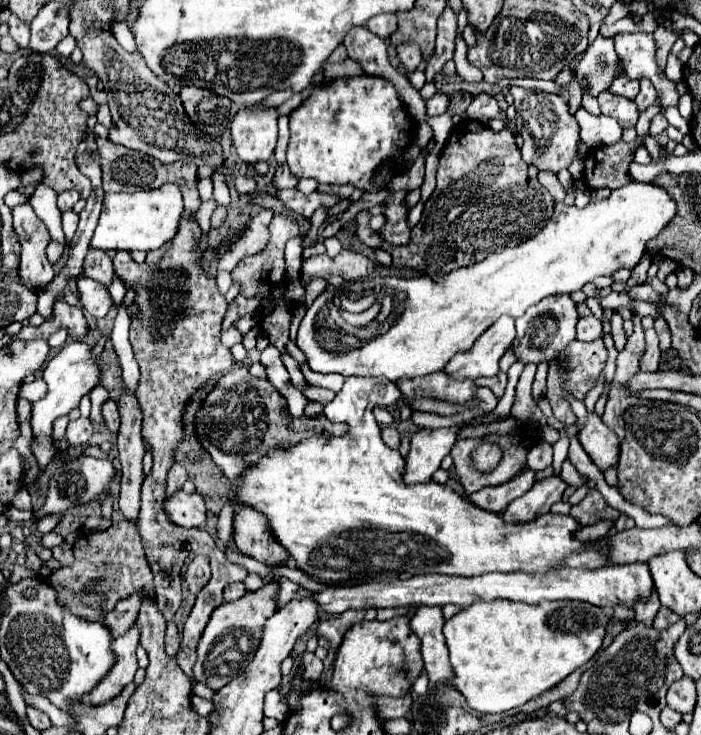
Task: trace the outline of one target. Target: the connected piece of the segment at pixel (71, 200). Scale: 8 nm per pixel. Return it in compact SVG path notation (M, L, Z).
M66 190L66 192L58 194L58 208L60 208L60 212L70 210L78 200L80 200L80 194L76 190Z

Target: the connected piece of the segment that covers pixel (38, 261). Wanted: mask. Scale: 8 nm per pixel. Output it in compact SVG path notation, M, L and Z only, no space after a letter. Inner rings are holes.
M30 202L12 208L12 216L14 216L14 230L18 232L22 244L18 282L32 290L44 288L54 278L54 268L46 256L46 246L50 240L48 228L34 214Z

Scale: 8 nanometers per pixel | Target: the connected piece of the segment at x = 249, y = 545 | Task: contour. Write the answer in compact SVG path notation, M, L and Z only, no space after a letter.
M242 506L234 516L234 542L242 554L268 566L284 564L288 560L288 552L272 538L264 514L250 506Z

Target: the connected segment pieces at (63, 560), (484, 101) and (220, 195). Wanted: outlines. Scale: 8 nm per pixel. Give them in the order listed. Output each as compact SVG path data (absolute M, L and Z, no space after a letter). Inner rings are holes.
M68 542L54 546L54 548L52 548L52 552L54 552L54 558L56 558L62 566L72 564L72 546L70 546Z
M480 92L474 96L472 104L466 110L466 116L472 120L482 120L482 118L498 118L502 122L506 122L506 116L502 114L496 98L488 92Z
M215 172L212 175L213 179L213 198L218 204L228 206L230 204L229 188L224 180L224 176Z

